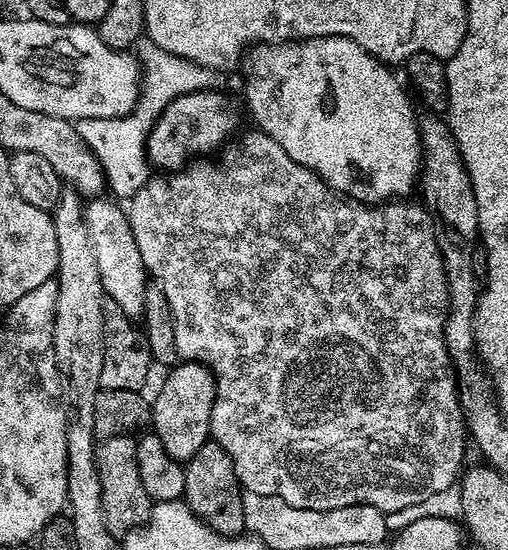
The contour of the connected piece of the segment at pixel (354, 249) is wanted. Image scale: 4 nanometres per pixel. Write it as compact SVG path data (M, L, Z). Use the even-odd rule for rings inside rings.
M251 129L243 137L239 147L229 147L227 146L221 152L221 155L223 154L222 163L209 163L211 161L209 158L202 157L183 167L181 171L170 174L162 173L157 177L151 177L136 194L130 196L128 214L132 237L136 237L136 249L140 249L140 257L144 257L144 265L149 278L158 283L160 289L164 289L164 297L168 297L168 305L172 309L174 328L176 329L176 349L179 360L203 363L214 374L216 401L212 405L210 433L213 442L220 444L224 453L228 453L228 457L232 457L232 465L236 469L236 477L242 484L243 491L264 493L264 497L280 497L280 501L288 501L288 505L296 505L296 509L327 511L352 505L372 505L384 513L391 513L390 511L404 511L406 513L420 501L428 501L428 497L455 486L459 482L460 472L463 470L462 458L466 455L468 432L466 421L462 417L462 406L458 400L458 380L446 348L446 313L450 310L450 298L448 297L448 281L446 280L444 261L438 248L440 235L436 230L434 216L426 210L421 202L387 201L381 205L367 205L345 198L331 189L315 171L292 161L292 157L288 157L288 153L284 153L284 149L280 149L280 145L276 145L276 141L272 141L272 137L268 137L263 131Z

